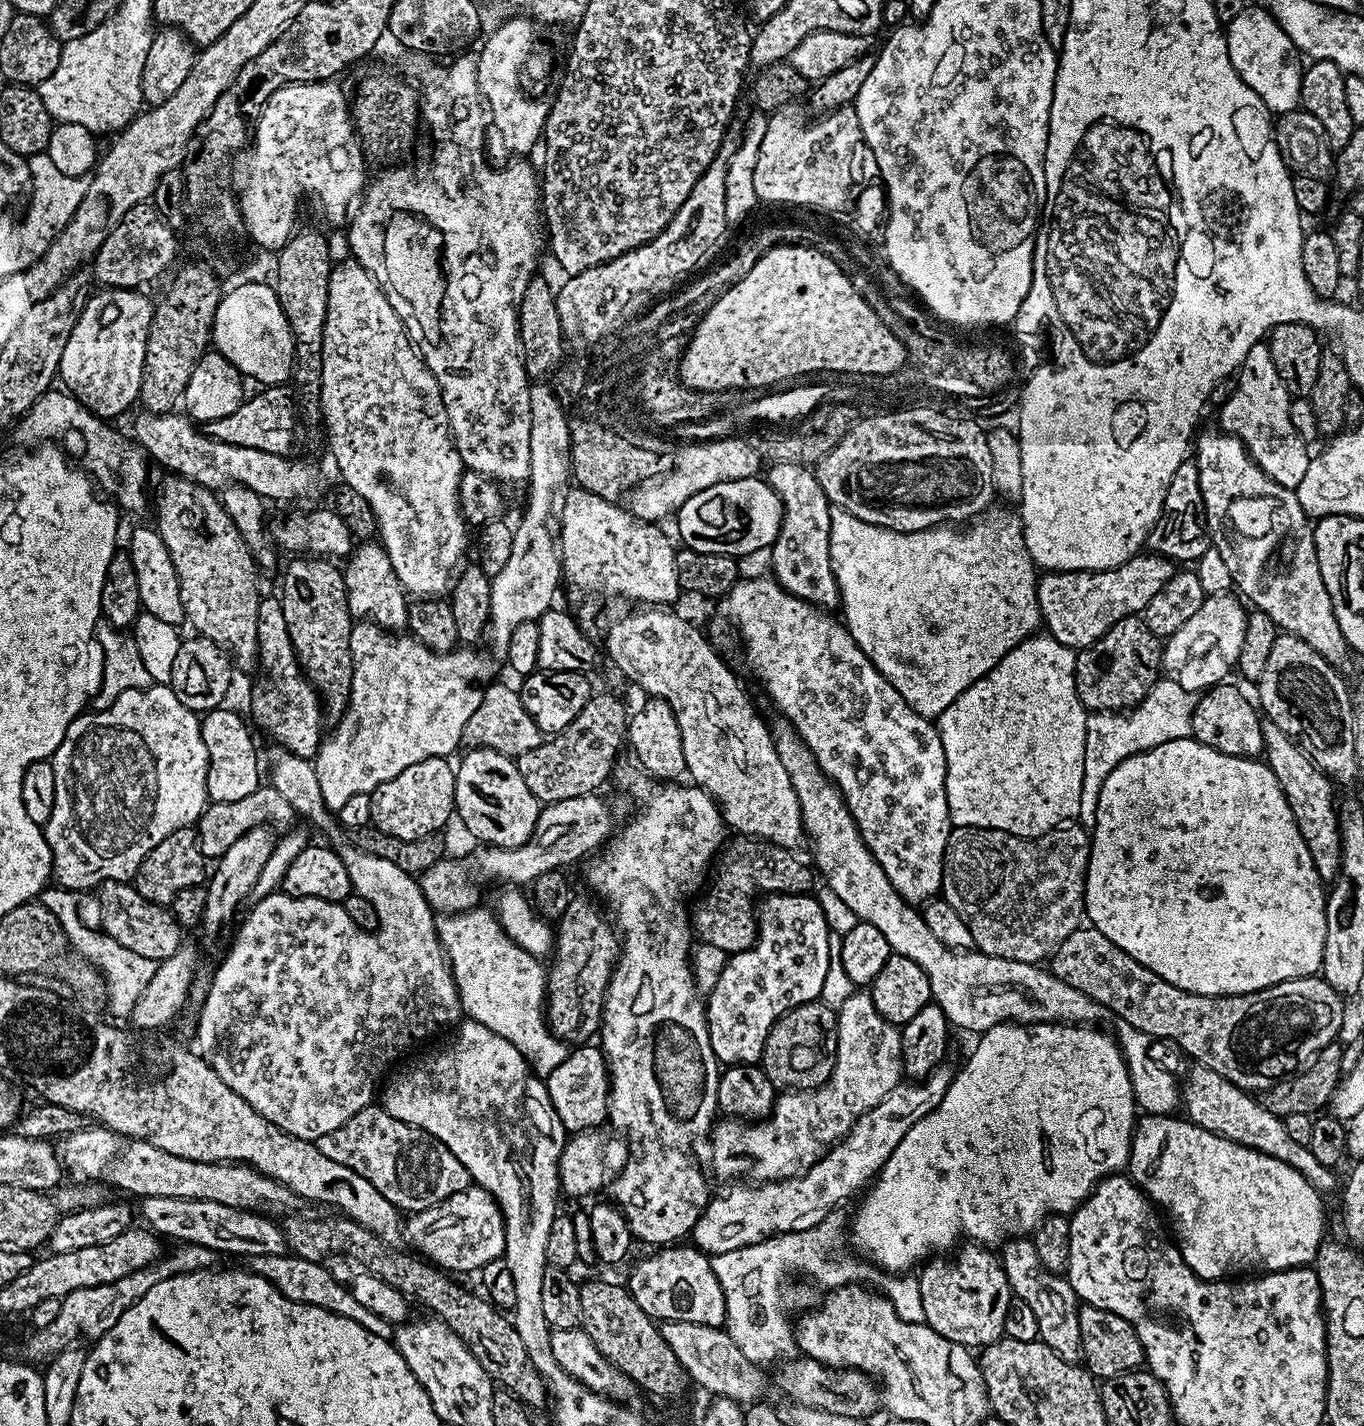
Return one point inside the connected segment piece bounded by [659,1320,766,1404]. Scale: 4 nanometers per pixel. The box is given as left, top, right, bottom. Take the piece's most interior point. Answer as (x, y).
(709, 1356)

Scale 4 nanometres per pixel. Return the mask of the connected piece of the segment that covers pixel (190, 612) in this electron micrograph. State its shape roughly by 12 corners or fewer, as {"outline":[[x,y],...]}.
{"outline":[[165,475],[183,619],[257,667],[258,565],[221,497]]}

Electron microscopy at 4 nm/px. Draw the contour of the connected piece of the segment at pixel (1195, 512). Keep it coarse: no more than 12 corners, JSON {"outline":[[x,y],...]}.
{"outline":[[1195,459],[1170,478],[1146,541],[1195,562],[1212,547]]}

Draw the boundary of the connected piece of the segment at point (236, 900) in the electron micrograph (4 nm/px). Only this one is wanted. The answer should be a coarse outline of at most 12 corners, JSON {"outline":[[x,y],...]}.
{"outline":[[252,828],[217,859],[198,925],[214,941],[231,922],[274,848]]}

